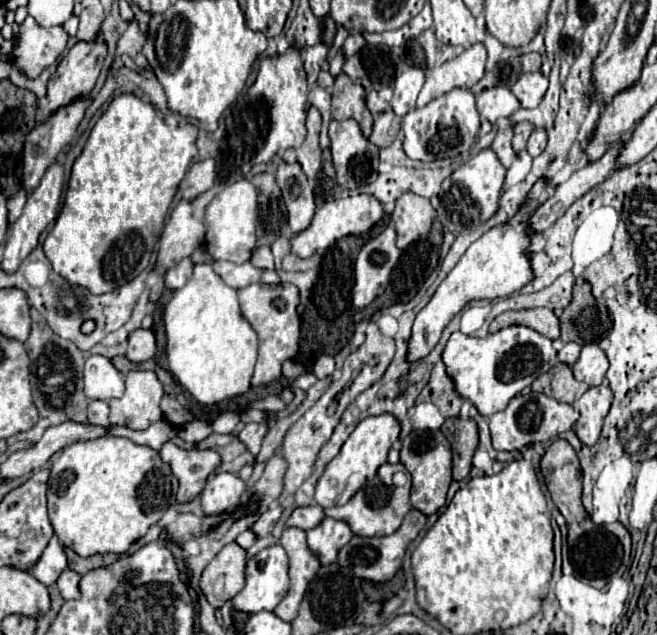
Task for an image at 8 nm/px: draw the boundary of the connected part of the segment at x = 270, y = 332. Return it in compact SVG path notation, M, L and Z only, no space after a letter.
M250 284L248 288L238 290L240 308L244 318L250 322L254 332L258 334L258 360L252 376L252 386L268 384L282 374L282 364L288 358L294 358L300 342L300 292L294 284Z

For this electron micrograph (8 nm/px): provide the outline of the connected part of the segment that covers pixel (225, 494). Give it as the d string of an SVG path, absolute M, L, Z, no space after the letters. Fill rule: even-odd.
M218 472L208 480L202 492L202 510L206 514L220 514L240 502L242 492L246 490L246 482L232 472Z

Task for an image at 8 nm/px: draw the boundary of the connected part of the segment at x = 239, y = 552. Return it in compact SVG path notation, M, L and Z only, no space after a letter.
M232 542L224 546L206 566L200 578L200 588L214 608L222 608L224 602L232 600L244 588L246 560L246 550Z

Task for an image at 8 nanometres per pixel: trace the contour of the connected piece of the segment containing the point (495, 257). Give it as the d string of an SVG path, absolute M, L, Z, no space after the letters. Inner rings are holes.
M540 178L532 190L528 192L522 210L522 220L518 224L512 224L510 220L504 224L494 226L486 234L482 234L460 258L460 262L454 266L454 270L444 278L444 282L438 286L432 300L418 312L414 326L412 326L412 340L408 350L408 360L420 360L430 354L430 350L440 340L440 334L444 326L472 300L494 300L494 298L506 298L514 292L518 292L522 286L526 286L530 280L534 280L534 272L528 258L528 246L532 242L532 232L528 230L528 220L536 212L536 208L546 200L546 196L552 192L552 186L548 180Z

